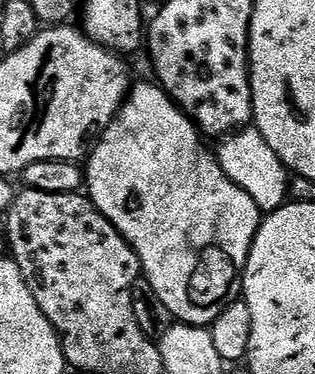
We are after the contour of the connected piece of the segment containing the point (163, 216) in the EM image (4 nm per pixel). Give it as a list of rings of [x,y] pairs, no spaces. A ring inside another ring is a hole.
[[[136,83],[132,87],[123,102],[123,107],[115,115],[115,119],[102,129],[103,137],[96,144],[94,141],[93,147],[86,157],[88,160],[87,164],[85,163],[85,192],[95,204],[95,209],[101,214],[105,214],[105,218],[109,218],[109,222],[113,222],[116,230],[127,239],[129,246],[137,254],[142,275],[149,282],[149,286],[153,286],[153,290],[157,290],[157,298],[161,298],[161,302],[165,302],[165,306],[169,306],[172,317],[184,324],[210,326],[218,315],[236,299],[237,293],[240,291],[251,243],[261,223],[261,213],[257,202],[253,202],[253,198],[249,198],[249,194],[245,194],[245,190],[241,190],[241,186],[237,186],[227,177],[225,170],[221,170],[216,153],[212,149],[210,152],[203,145],[204,137],[187,115],[179,109],[178,104],[159,87],[158,83],[150,83]]]

